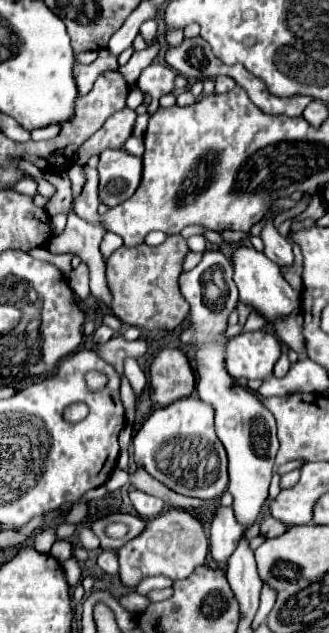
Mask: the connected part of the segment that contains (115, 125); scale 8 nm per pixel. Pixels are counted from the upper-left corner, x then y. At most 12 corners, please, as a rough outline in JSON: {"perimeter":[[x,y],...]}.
{"perimeter":[[123,109],[81,145],[85,165],[105,149],[123,149],[137,113]]}

